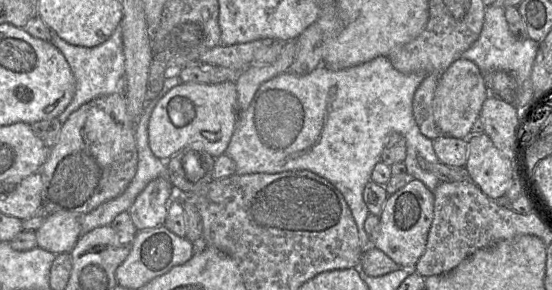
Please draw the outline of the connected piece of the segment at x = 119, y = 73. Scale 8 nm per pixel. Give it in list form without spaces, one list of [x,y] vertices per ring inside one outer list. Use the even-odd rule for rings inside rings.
[[[119,25],[111,37],[96,47],[80,47],[67,43],[54,31],[51,31],[50,42],[64,55],[75,78],[75,94],[71,103],[57,117],[64,124],[69,116],[89,101],[113,94],[118,91],[118,83],[125,78],[125,59],[123,52],[123,39]]]

